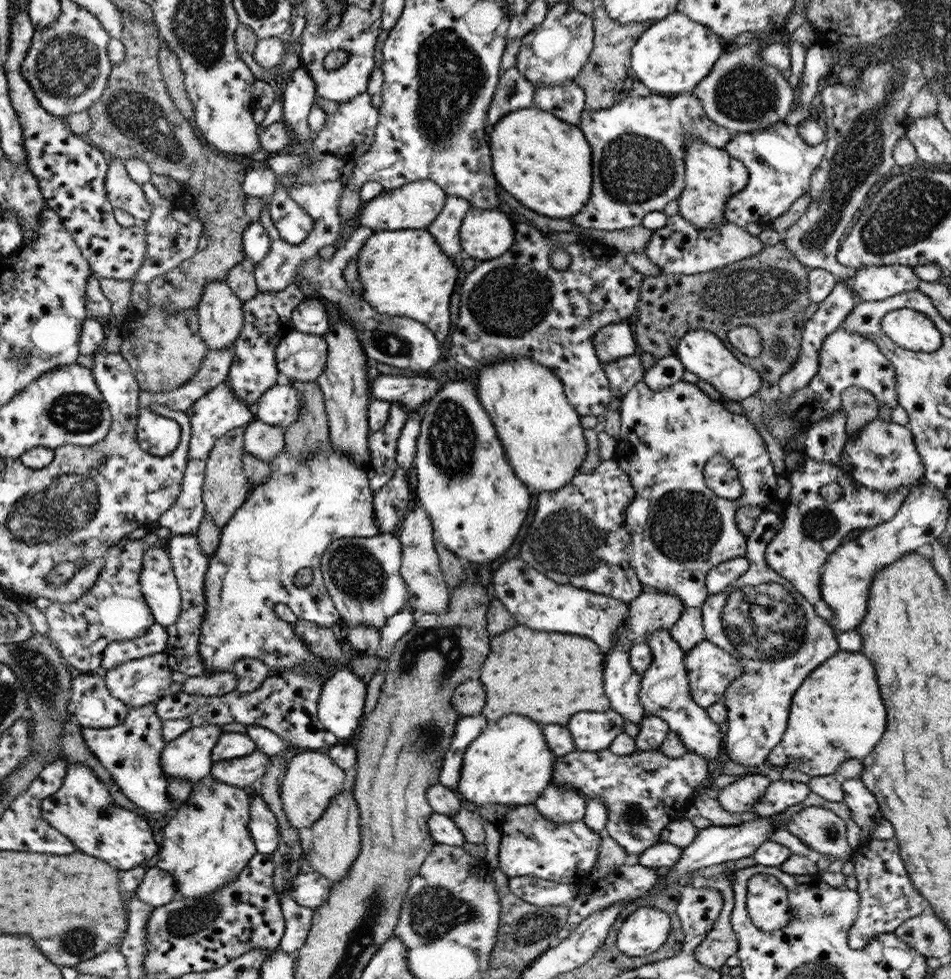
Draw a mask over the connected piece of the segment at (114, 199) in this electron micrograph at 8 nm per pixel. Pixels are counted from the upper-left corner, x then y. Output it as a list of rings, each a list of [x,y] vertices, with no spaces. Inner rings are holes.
[[[112,158],[107,176],[108,200],[112,206],[132,214],[138,223],[146,222],[152,215],[152,206],[146,200],[140,184],[136,184],[125,170],[123,160]]]

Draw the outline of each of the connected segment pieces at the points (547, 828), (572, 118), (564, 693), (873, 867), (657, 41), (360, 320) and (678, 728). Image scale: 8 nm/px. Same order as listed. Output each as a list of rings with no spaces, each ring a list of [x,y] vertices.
[[[535,804],[514,805],[497,826],[501,836],[499,868],[508,878],[536,876],[558,884],[587,883],[596,867],[603,837],[578,822],[552,822],[544,818]]]
[[[569,80],[554,86],[538,87],[533,102],[540,110],[579,126],[585,111],[585,92],[574,80]]]
[[[516,626],[500,636],[494,636],[490,642],[490,654],[480,670],[480,680],[486,688],[486,706],[482,714],[488,720],[498,720],[506,714],[522,714],[538,724],[565,726],[568,724],[568,718],[576,712],[608,712],[611,704],[602,682],[604,657],[605,653],[584,636],[534,632],[524,626]]]
[[[896,838],[889,840],[867,839],[852,850],[854,876],[858,880],[857,892],[860,895],[860,909],[854,925],[848,933],[850,948],[861,949],[868,939],[884,933],[893,933],[906,920],[920,916],[929,909],[929,904],[910,882],[904,862],[900,857]]]
[[[672,12],[639,36],[631,48],[630,66],[637,80],[648,86],[652,94],[673,96],[692,93],[693,88],[708,76],[716,61],[725,54],[724,47],[725,42],[710,28],[684,14]]]
[[[355,226],[354,231],[348,239],[338,247],[332,258],[311,258],[301,264],[299,268],[299,279],[312,283],[318,290],[319,296],[336,304],[353,324],[355,331],[359,333],[360,342],[371,363],[382,363],[388,366],[395,366],[412,373],[428,371],[440,360],[441,344],[434,336],[434,333],[417,320],[390,316],[379,313],[375,308],[370,308],[366,300],[362,300],[361,293],[357,293],[353,286],[347,283],[342,276],[342,270],[348,266],[348,262],[355,258],[360,249],[365,245],[366,240],[374,234],[373,228]]]
[[[657,630],[654,634],[651,634],[646,640],[650,651],[652,651],[652,662],[648,667],[648,670],[641,674],[641,687],[638,691],[639,701],[642,703],[645,712],[653,714],[668,723],[669,729],[675,732],[686,745],[688,751],[695,752],[703,759],[707,760],[707,764],[712,760],[720,760],[720,755],[723,754],[723,738],[724,738],[724,726],[717,725],[706,712],[705,708],[702,708],[699,704],[696,704],[694,697],[692,696],[688,673],[684,662],[685,652],[680,648],[680,645],[672,639],[669,630]]]

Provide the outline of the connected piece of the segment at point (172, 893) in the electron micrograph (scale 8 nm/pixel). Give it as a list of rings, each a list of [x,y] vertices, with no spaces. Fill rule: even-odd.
[[[150,865],[146,869],[146,875],[135,891],[137,897],[143,900],[146,905],[156,909],[171,903],[176,898],[176,878],[172,877],[172,873],[164,871]]]

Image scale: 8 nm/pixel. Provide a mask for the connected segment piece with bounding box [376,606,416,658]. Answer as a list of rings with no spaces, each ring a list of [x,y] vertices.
[[[410,606],[404,607],[398,614],[387,618],[386,626],[381,630],[381,638],[378,644],[378,657],[390,656],[394,645],[406,631],[414,624],[416,613]]]

